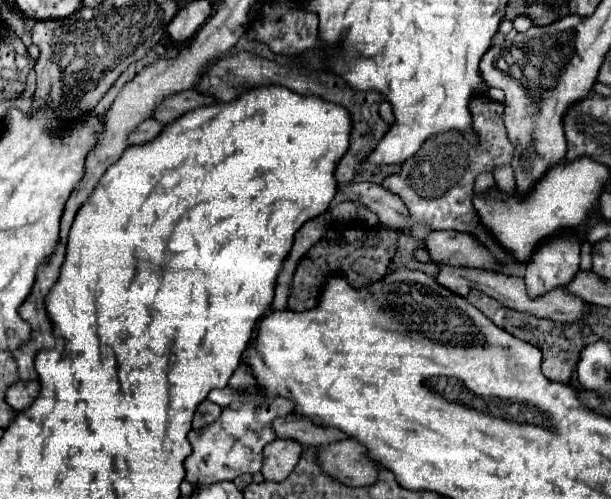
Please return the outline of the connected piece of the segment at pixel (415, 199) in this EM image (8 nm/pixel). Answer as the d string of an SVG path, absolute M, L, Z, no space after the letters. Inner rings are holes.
M476 96L470 102L470 112L474 118L474 128L480 136L480 146L472 148L462 140L462 136L436 136L434 140L426 140L422 152L408 160L398 174L392 174L384 180L384 186L398 194L408 206L412 218L430 224L432 230L460 230L472 232L480 222L480 214L474 208L474 180L484 170L494 172L494 168L504 166L512 160L514 146L506 136L506 126L502 122L504 106L500 102L492 102L484 96Z

